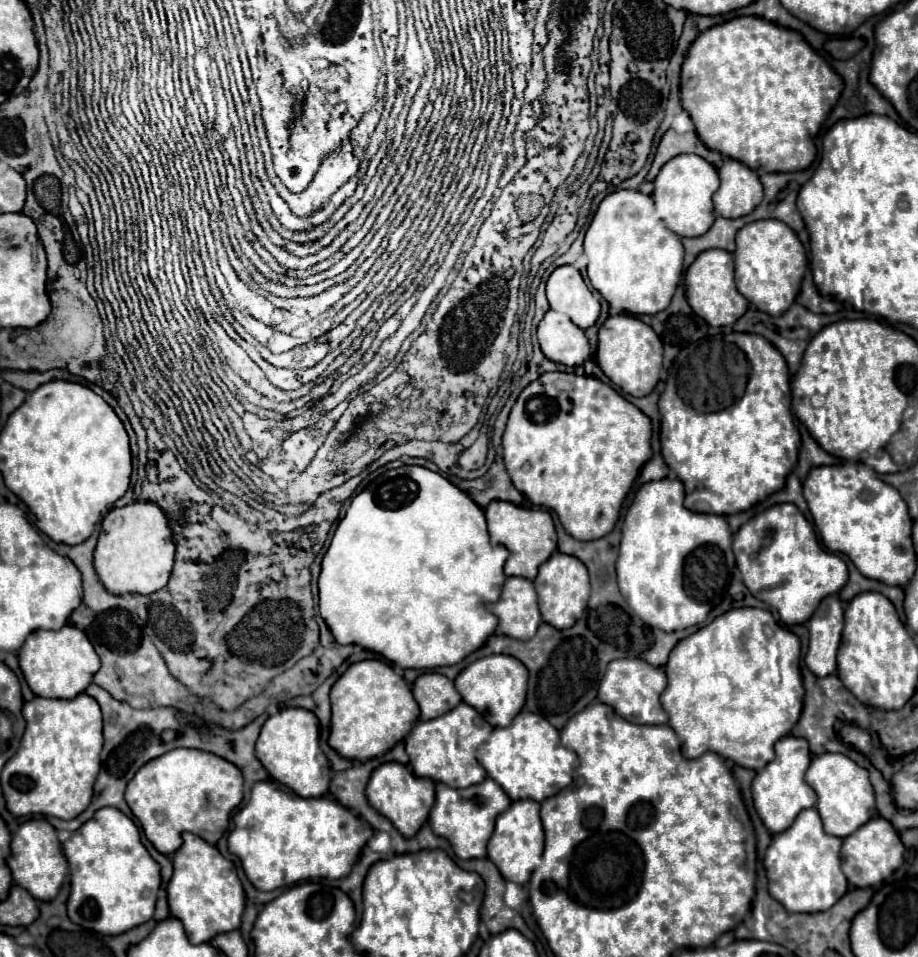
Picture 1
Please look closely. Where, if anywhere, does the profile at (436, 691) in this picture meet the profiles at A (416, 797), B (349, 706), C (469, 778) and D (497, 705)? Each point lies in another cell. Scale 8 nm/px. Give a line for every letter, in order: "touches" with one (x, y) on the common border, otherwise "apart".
A: apart
B: touches (414, 699)
C: touches (446, 713)
D: touches (457, 691)

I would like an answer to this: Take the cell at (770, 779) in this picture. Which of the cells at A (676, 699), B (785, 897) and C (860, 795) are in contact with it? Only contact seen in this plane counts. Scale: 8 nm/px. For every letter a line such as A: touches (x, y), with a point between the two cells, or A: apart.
A: touches (773, 752)
B: touches (794, 820)
C: touches (807, 782)

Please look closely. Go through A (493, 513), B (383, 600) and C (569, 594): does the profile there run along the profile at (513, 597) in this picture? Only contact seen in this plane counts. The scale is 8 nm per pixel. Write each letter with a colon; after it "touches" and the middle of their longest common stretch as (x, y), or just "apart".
A: touches (520, 576)
B: touches (494, 603)
C: touches (537, 601)

